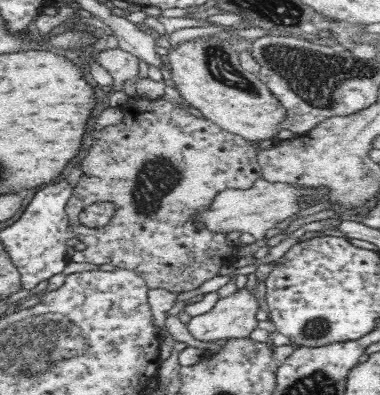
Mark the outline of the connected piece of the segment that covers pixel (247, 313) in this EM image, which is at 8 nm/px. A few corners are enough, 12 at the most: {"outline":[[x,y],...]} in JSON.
{"outline":[[236,290],[187,329],[200,341],[246,339],[257,329],[254,293]]}

